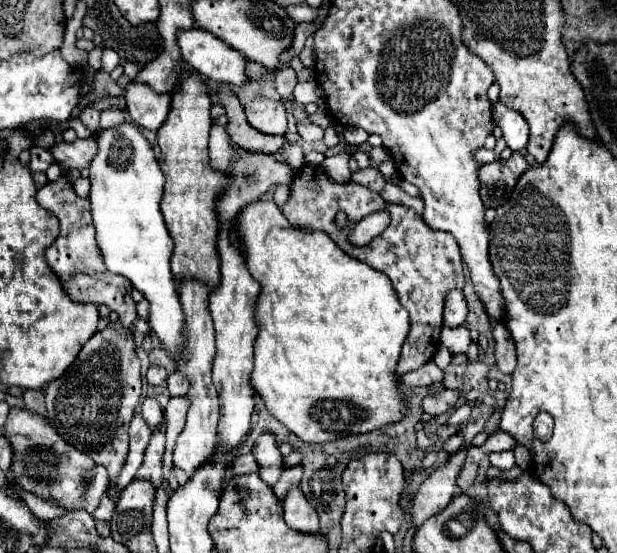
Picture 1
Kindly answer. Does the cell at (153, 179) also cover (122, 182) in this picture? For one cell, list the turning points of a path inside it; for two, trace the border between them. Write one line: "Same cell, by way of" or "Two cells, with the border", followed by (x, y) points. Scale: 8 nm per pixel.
Same cell, by way of (138, 183)

